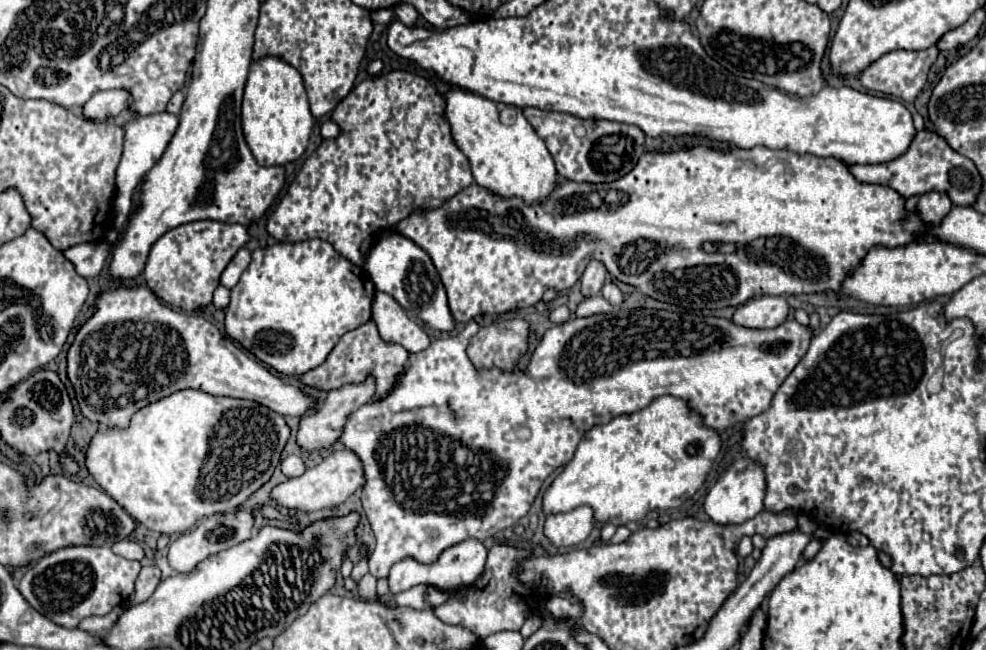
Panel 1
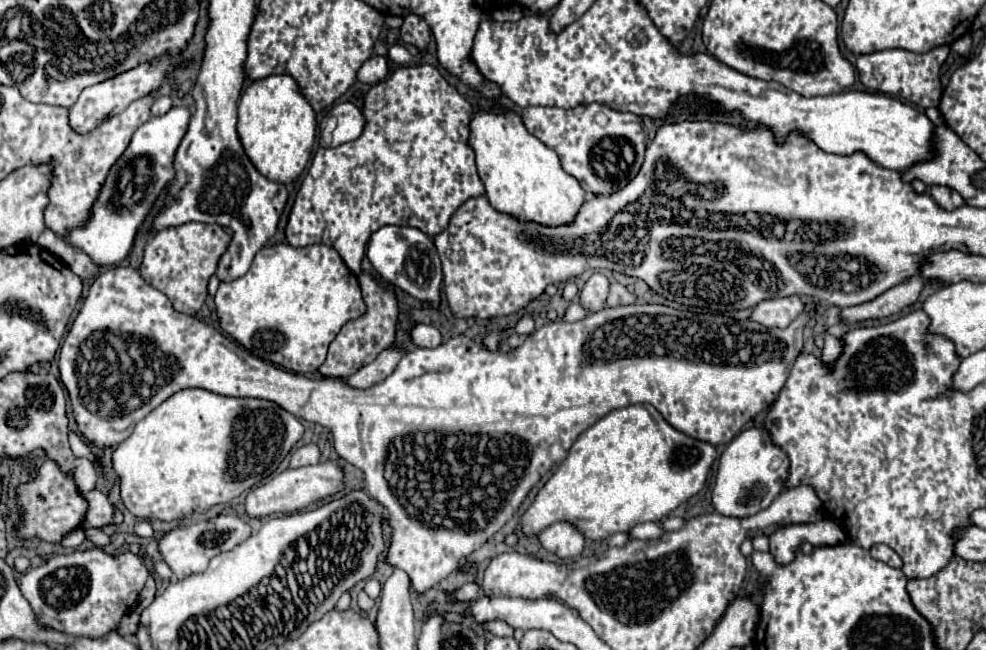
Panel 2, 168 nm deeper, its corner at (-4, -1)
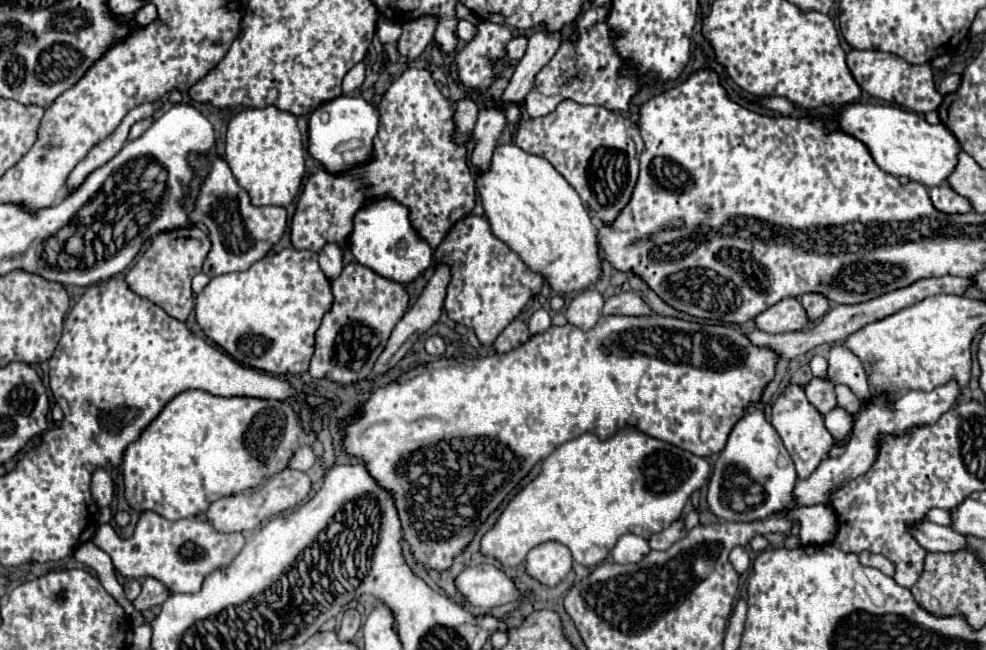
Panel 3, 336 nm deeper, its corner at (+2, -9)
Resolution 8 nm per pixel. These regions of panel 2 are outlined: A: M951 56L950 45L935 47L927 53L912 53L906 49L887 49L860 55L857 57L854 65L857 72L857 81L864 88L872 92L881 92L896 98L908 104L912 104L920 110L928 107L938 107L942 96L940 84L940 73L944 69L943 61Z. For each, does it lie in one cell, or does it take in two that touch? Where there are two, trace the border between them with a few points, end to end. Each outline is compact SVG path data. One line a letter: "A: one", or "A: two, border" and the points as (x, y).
A: one

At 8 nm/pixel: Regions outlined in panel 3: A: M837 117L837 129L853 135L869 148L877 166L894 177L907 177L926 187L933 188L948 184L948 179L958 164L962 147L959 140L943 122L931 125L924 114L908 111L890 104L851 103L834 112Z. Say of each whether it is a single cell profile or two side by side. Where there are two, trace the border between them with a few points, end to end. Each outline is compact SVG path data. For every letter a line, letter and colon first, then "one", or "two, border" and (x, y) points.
A: one

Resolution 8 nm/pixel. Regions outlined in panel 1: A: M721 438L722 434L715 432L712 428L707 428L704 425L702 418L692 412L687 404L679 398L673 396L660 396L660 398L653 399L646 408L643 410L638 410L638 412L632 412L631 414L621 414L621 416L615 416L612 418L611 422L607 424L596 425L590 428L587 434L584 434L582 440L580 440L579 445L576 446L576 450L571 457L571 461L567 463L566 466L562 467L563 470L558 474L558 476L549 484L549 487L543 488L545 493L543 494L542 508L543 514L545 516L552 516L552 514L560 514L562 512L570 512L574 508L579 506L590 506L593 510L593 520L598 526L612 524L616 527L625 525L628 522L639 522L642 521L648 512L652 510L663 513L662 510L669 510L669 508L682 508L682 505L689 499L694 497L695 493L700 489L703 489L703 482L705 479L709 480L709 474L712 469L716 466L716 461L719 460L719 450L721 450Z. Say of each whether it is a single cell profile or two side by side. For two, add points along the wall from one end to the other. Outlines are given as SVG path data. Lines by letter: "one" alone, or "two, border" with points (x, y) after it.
A: one

